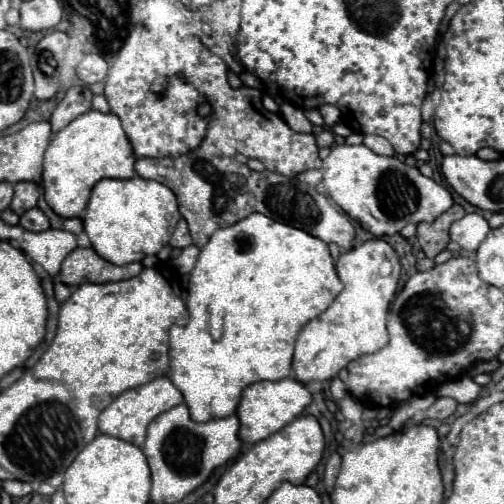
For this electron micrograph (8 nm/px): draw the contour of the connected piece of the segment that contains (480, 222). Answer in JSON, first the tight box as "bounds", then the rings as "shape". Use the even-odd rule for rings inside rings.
{"bounds":[450,213,490,253],"shape":[[[468,213],[462,219],[454,221],[450,227],[450,237],[452,241],[456,241],[464,251],[474,253],[480,243],[484,241],[484,237],[488,235],[490,227],[486,223],[486,219],[478,213]]]}

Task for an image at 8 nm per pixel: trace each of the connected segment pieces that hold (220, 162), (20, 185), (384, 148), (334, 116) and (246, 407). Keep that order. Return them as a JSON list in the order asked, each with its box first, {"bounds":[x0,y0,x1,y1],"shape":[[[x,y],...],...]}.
[{"bounds":[136,139,354,249],"shape":[[[204,139],[200,147],[186,155],[162,157],[162,159],[136,159],[136,173],[144,179],[160,181],[168,185],[178,199],[180,215],[186,219],[192,241],[196,247],[208,243],[210,235],[220,229],[242,221],[250,213],[264,213],[274,221],[304,229],[306,233],[322,239],[324,243],[336,243],[342,249],[354,247],[354,225],[334,201],[318,193],[316,187],[310,187],[296,177],[284,177],[272,171],[250,171],[244,163],[222,155],[210,139]]]},{"bounds":[10,181,40,215],"shape":[[[18,181],[18,183],[14,183],[14,199],[12,199],[10,207],[18,215],[22,215],[24,211],[36,207],[38,195],[40,195],[40,189],[38,189],[36,181]]]},{"bounds":[364,135,396,155],"shape":[[[366,135],[364,137],[364,145],[368,149],[372,149],[374,153],[378,153],[378,155],[396,155],[394,147],[384,137],[380,137],[380,135]]]},{"bounds":[320,105,340,127],"shape":[[[320,105],[320,113],[324,117],[326,127],[332,127],[340,119],[340,111],[334,105]]]},{"bounds":[236,377,312,445],"shape":[[[288,377],[282,381],[258,381],[248,385],[242,391],[242,399],[236,409],[236,415],[240,419],[240,429],[238,429],[240,441],[244,445],[254,445],[256,441],[270,437],[272,433],[280,431],[286,423],[290,423],[296,415],[300,415],[310,401],[312,401],[312,395],[294,377]]]}]

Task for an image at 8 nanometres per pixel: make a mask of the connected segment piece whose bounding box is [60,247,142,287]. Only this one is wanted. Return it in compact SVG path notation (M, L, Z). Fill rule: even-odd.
M92 247L74 249L62 263L60 281L68 287L78 287L84 283L110 283L132 279L142 271L142 263L132 265L112 265L96 255Z

